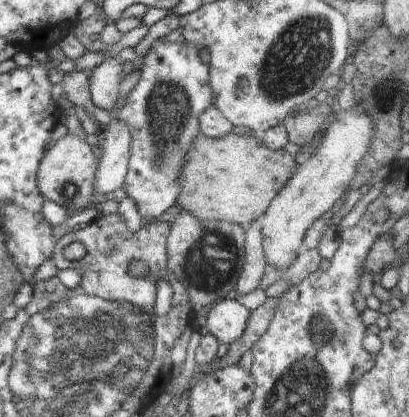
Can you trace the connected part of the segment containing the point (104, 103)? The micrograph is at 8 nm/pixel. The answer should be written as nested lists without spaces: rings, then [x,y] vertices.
[[[117,57],[105,59],[89,73],[89,88],[93,103],[102,110],[112,110],[116,106],[120,82],[128,76],[123,62]]]

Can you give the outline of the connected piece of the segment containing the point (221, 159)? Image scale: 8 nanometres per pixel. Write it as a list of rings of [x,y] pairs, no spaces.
[[[230,132],[222,138],[210,138],[199,133],[186,154],[186,162],[184,162],[180,178],[178,178],[180,192],[177,205],[198,220],[226,220],[232,224],[240,224],[246,229],[251,223],[261,221],[271,200],[284,188],[286,182],[292,178],[292,174],[297,169],[298,164],[294,155],[292,156],[284,150],[270,150],[263,140],[256,136],[238,135]]]

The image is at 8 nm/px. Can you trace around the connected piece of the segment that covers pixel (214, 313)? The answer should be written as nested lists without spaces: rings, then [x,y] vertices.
[[[230,297],[214,303],[203,324],[220,343],[232,344],[244,334],[250,315],[247,308]]]

